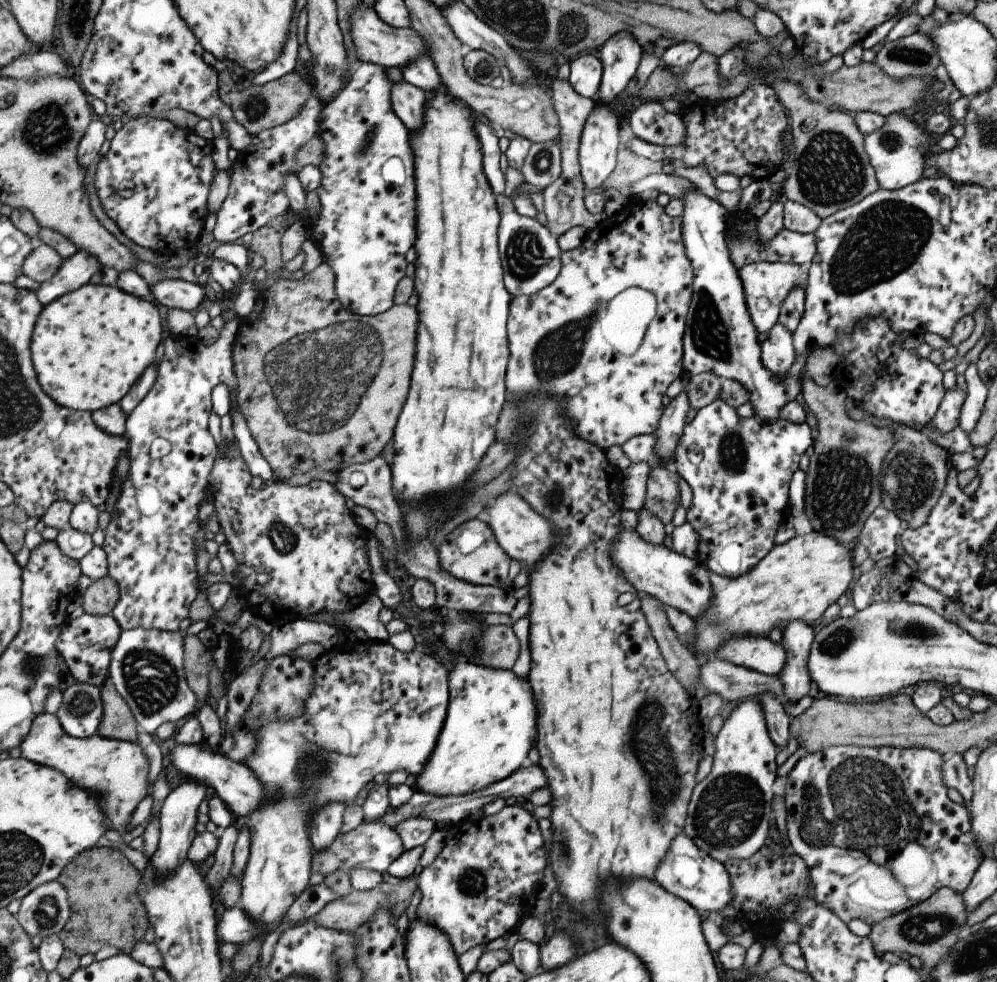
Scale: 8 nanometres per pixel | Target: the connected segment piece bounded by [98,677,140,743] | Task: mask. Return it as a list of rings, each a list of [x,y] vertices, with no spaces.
[[[109,677],[100,690],[103,718],[98,735],[106,739],[138,743],[140,729],[137,721]]]

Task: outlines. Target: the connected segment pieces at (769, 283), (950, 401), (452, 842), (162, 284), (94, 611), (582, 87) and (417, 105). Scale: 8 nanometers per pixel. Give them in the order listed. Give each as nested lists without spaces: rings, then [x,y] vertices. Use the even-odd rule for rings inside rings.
[[[757,261],[737,270],[745,293],[745,306],[758,333],[769,332],[778,322],[783,301],[796,285],[805,286],[807,267],[793,263]]]
[[[957,386],[945,392],[944,399],[940,402],[936,415],[930,420],[930,428],[940,434],[948,434],[959,426],[961,409],[965,402],[966,393]]]
[[[515,804],[506,805],[492,816],[478,814],[460,823],[452,823],[446,829],[442,852],[432,864],[423,868],[416,879],[417,888],[422,893],[422,901],[416,908],[416,917],[422,923],[447,934],[456,955],[462,955],[470,948],[516,931],[522,921],[531,917],[532,908],[539,900],[548,864],[546,854],[538,820],[528,810]]]
[[[166,278],[149,286],[149,290],[156,303],[167,306],[168,309],[178,308],[192,312],[199,308],[206,296],[203,287],[184,280]]]
[[[107,575],[93,581],[81,595],[84,613],[90,615],[111,615],[119,600],[118,584]]]
[[[588,55],[576,58],[569,66],[570,78],[568,82],[572,86],[572,89],[582,97],[596,100],[603,74],[601,61]]]
[[[392,82],[391,106],[407,132],[416,134],[424,126],[424,112],[427,110],[425,92],[412,84]]]

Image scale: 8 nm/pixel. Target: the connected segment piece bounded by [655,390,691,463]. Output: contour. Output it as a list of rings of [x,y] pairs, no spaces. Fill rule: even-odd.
[[[687,390],[678,394],[665,408],[655,431],[657,435],[655,452],[660,459],[668,461],[670,457],[672,463],[673,455],[687,426],[686,415],[690,409]]]

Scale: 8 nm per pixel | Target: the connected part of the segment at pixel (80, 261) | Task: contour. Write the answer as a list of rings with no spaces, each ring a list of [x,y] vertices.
[[[73,250],[69,254],[69,258],[64,260],[61,268],[57,271],[57,274],[54,274],[51,279],[46,280],[37,289],[37,300],[43,307],[46,307],[63,295],[69,294],[70,292],[85,286],[90,281],[90,278],[92,278],[101,267],[100,262],[94,256],[83,251]]]

